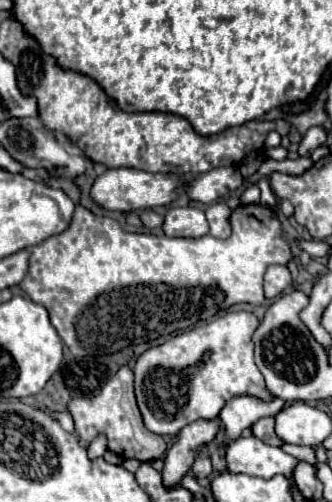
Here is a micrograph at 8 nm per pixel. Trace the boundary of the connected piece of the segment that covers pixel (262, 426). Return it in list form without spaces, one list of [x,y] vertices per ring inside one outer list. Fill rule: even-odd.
[[[261,418],[257,424],[251,426],[251,432],[255,438],[259,438],[261,442],[269,444],[269,446],[281,446],[283,442],[275,436],[275,430],[273,430],[273,418]]]

